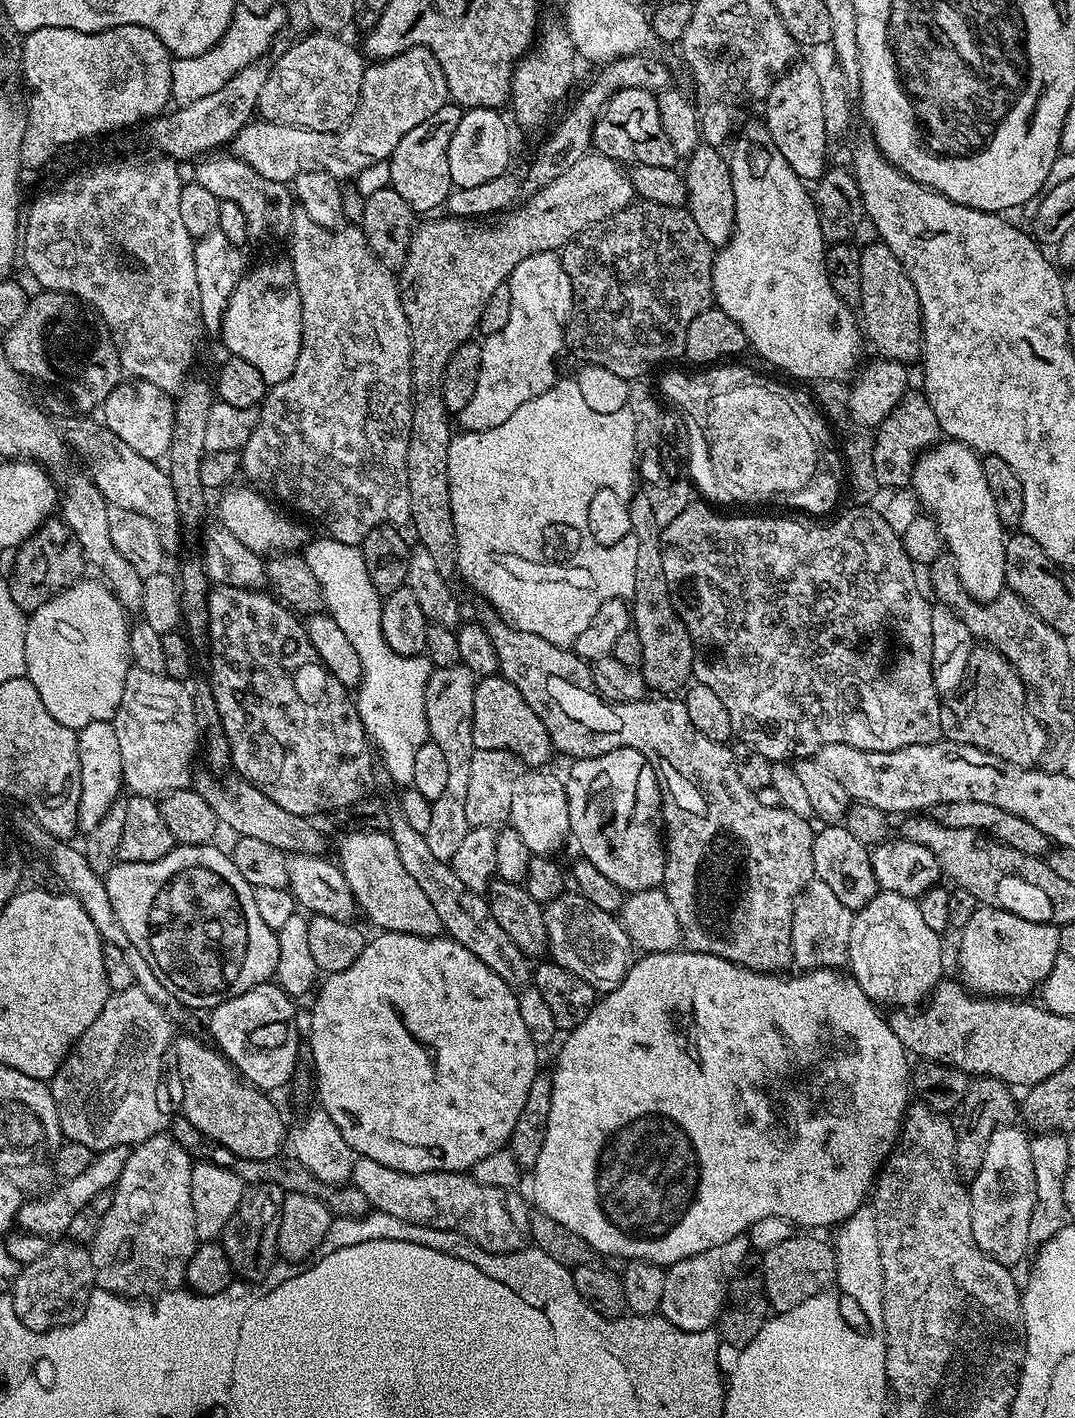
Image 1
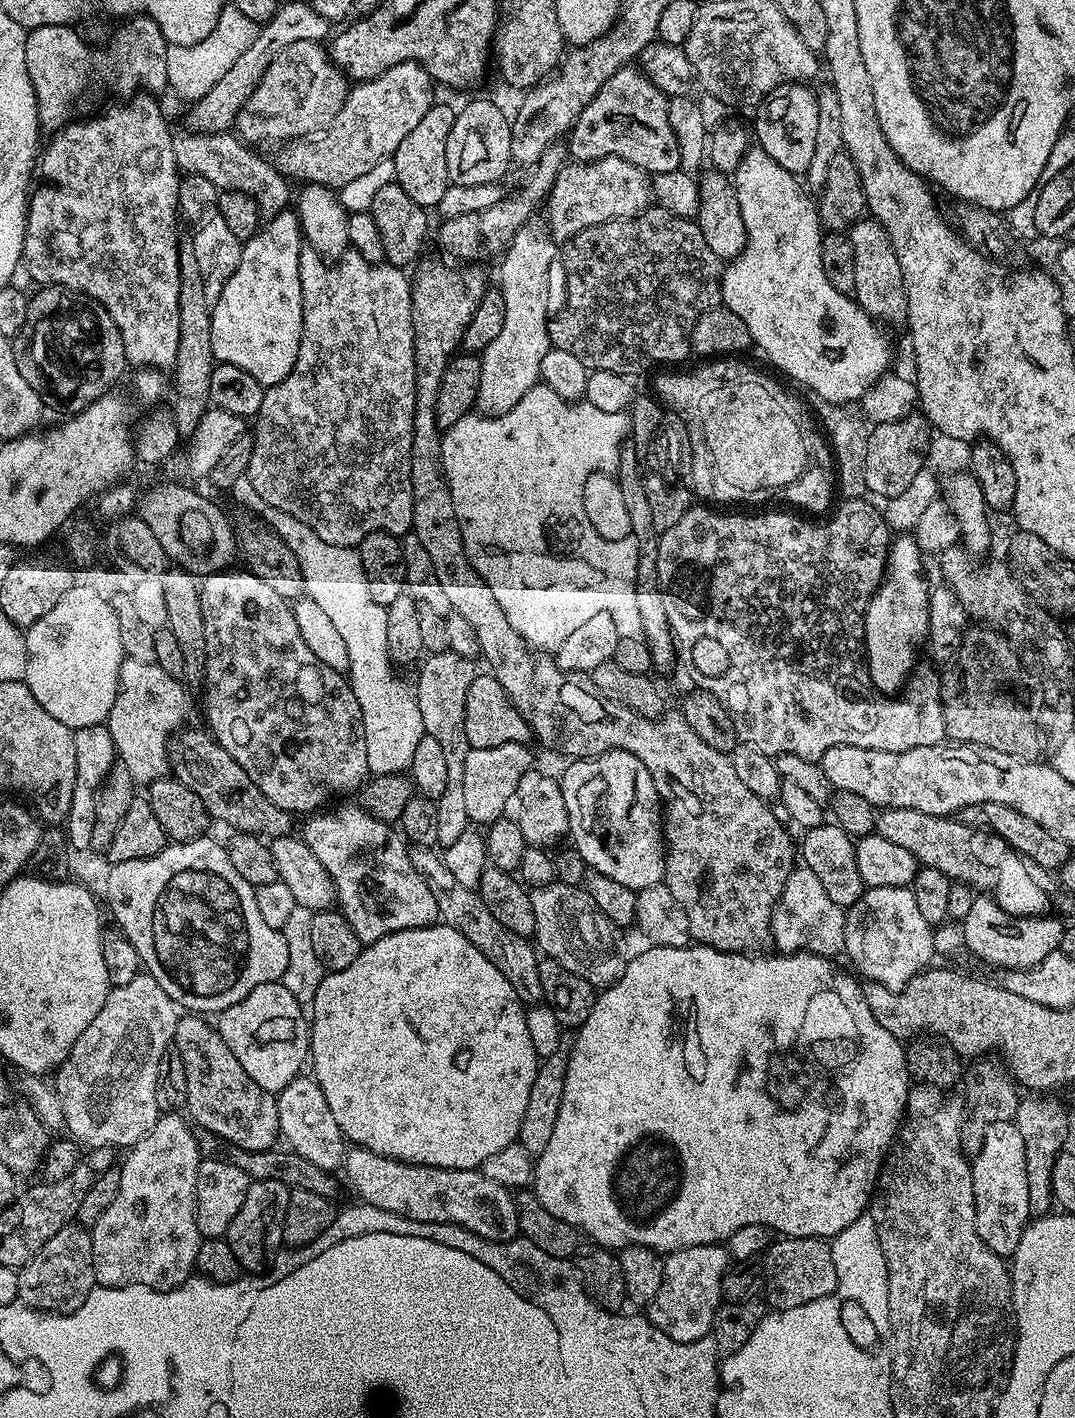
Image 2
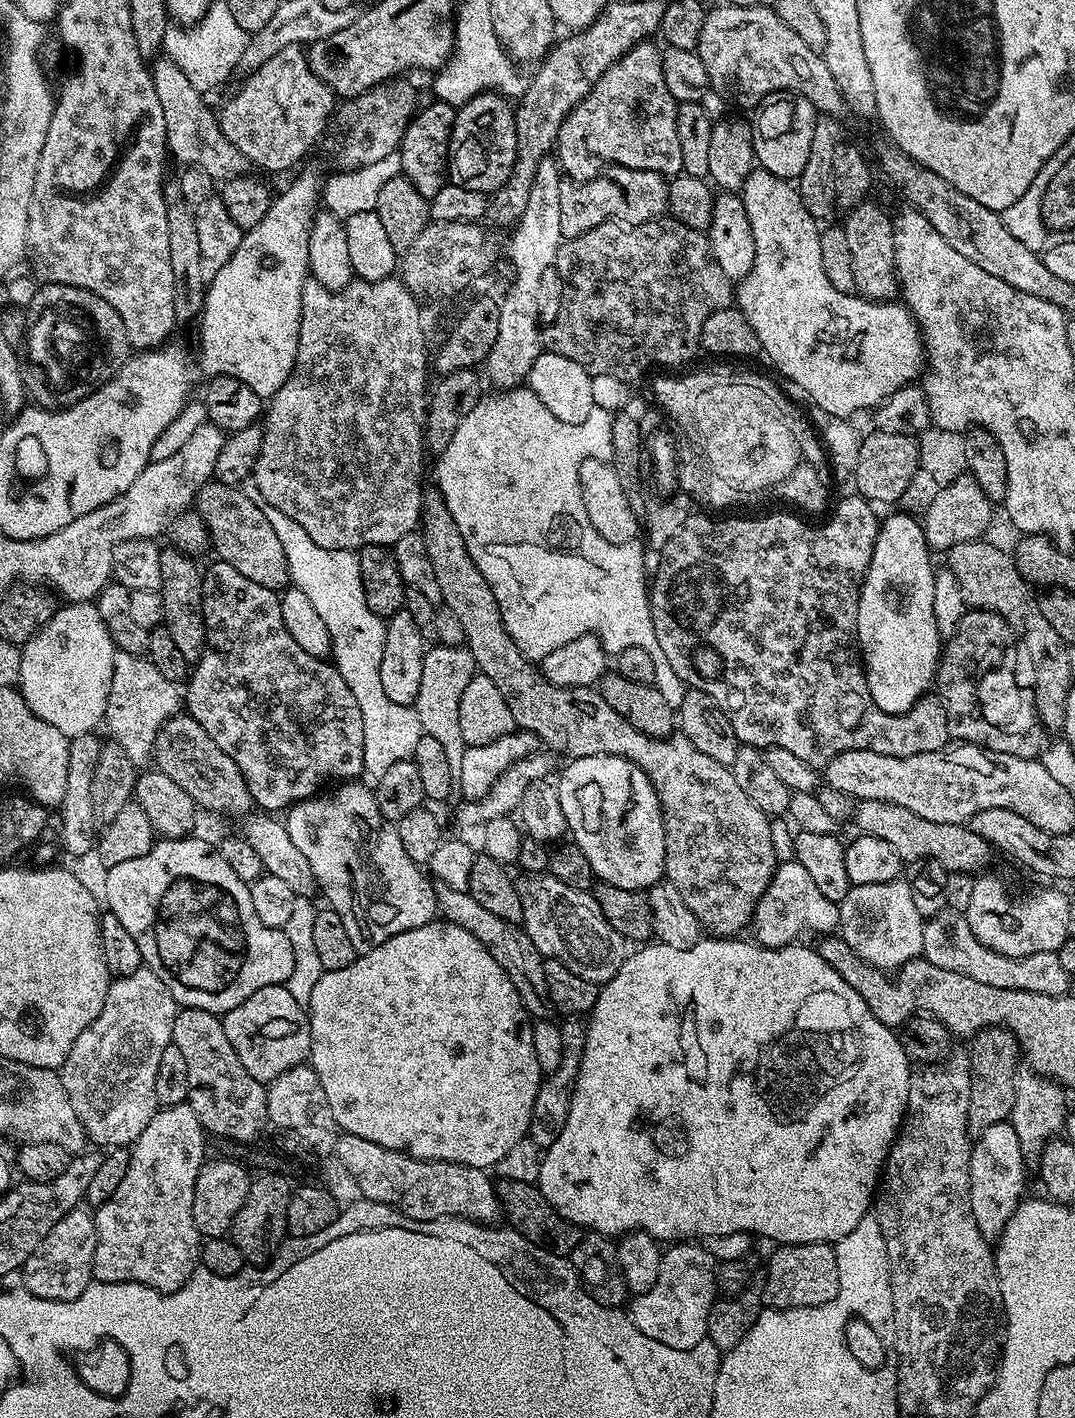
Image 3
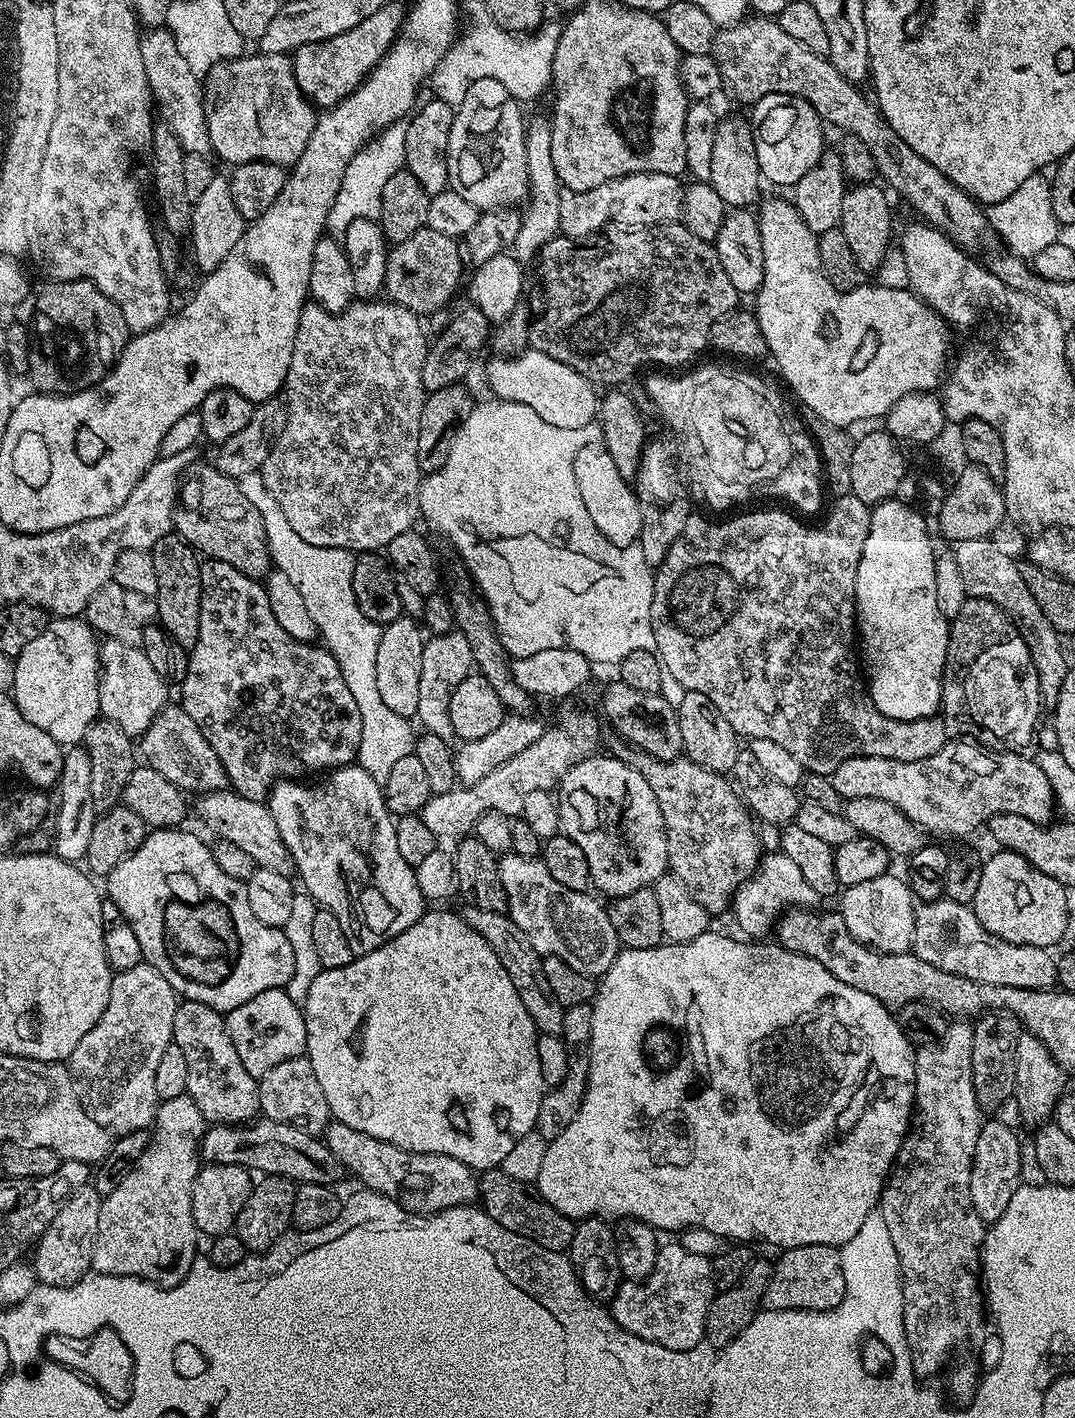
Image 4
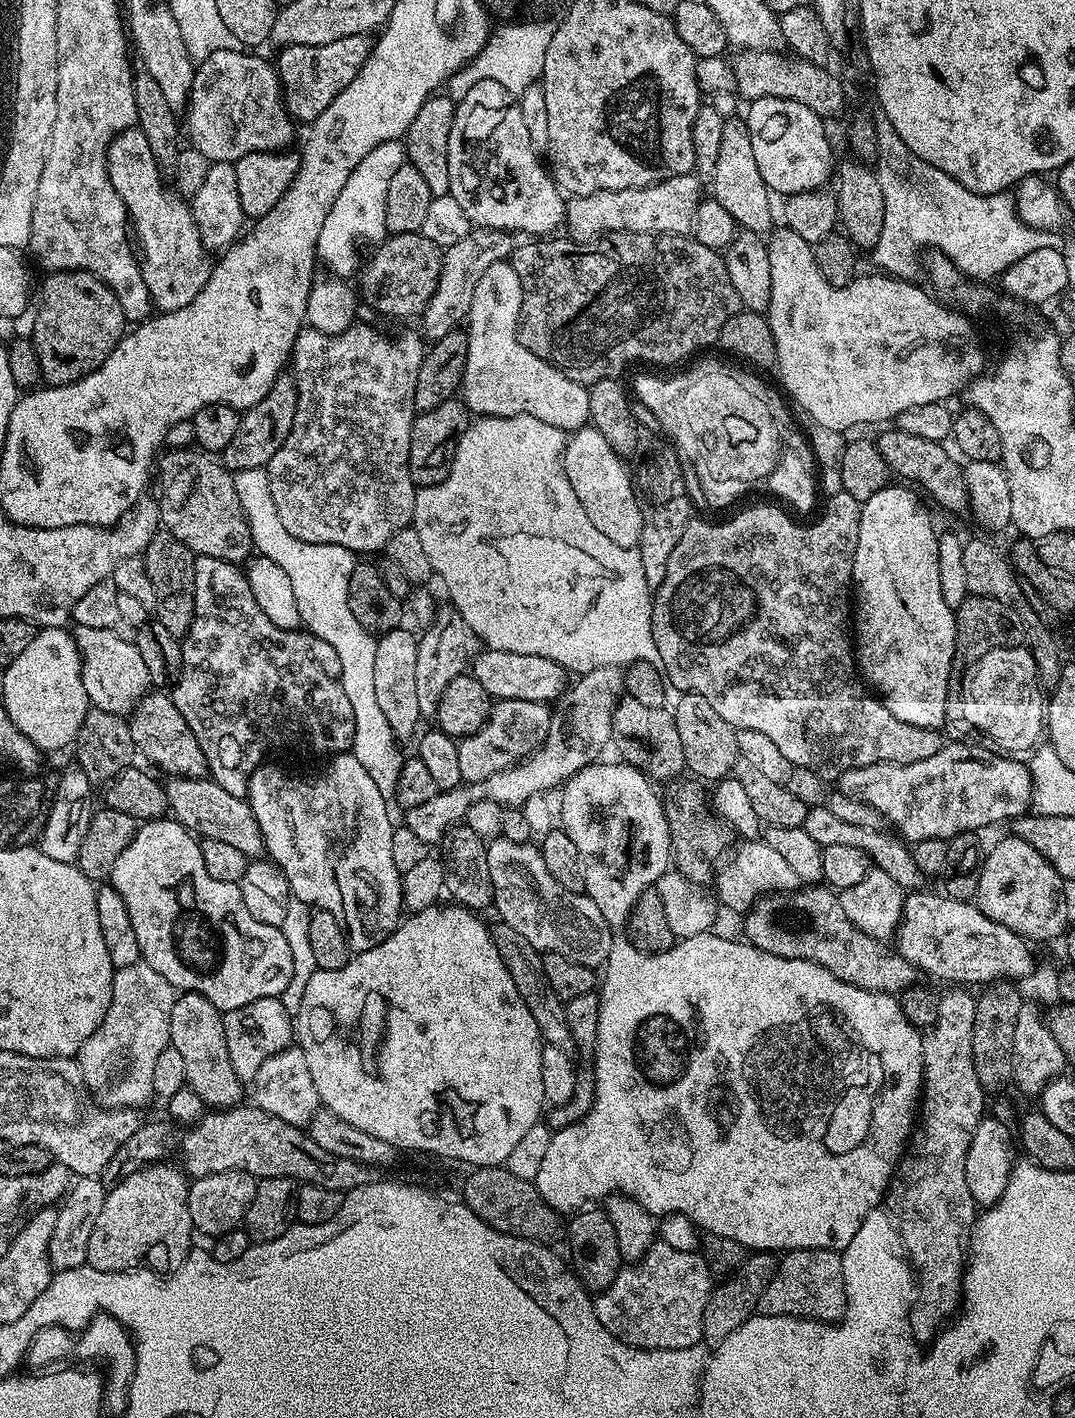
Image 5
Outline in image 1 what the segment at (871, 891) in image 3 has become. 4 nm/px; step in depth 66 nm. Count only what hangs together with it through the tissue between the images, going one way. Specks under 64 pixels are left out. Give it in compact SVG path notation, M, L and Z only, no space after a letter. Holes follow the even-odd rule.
M880 890L853 915L847 967L861 990L877 1005L916 1006L945 975L940 940L941 933L926 926L916 900Z

